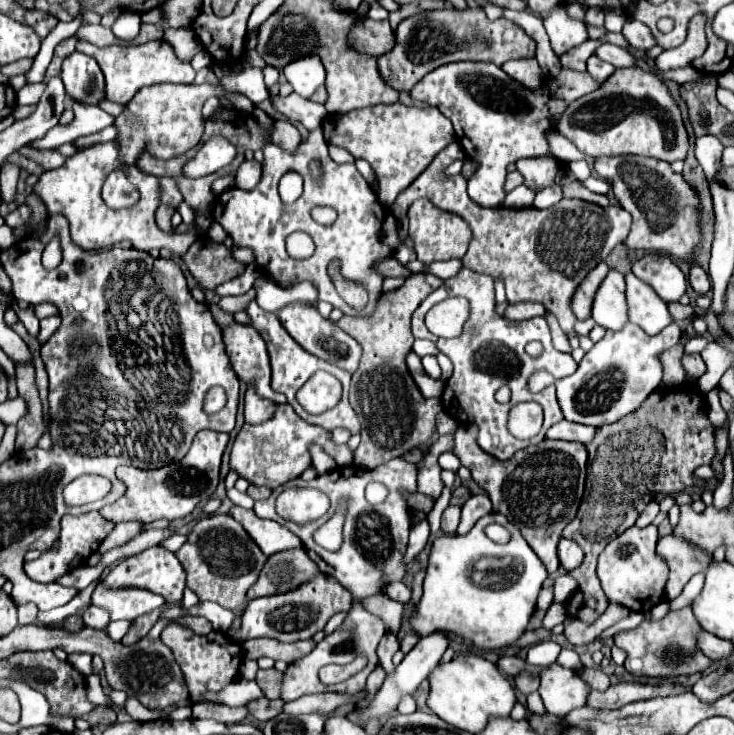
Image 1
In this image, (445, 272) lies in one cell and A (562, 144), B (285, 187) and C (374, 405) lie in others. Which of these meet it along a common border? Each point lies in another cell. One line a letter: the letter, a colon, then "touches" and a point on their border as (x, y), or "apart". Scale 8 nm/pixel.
A: apart
B: apart
C: touches (429, 273)

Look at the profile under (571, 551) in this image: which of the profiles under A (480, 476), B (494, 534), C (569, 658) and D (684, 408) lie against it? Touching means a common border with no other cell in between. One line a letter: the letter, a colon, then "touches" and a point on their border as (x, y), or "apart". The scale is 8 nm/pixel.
A: touches (557, 552)
B: apart
C: apart
D: touches (581, 549)

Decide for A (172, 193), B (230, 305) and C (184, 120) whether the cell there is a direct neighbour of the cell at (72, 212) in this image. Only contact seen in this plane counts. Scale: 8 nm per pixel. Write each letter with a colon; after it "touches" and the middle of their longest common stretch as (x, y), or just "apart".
A: touches (159, 190)
B: apart
C: touches (120, 155)

